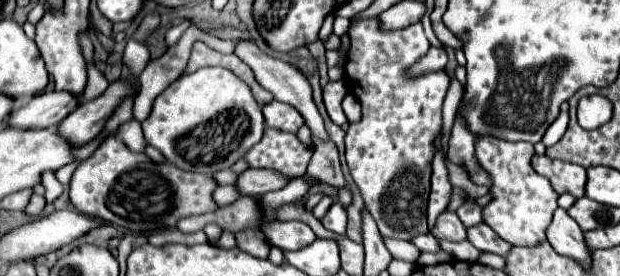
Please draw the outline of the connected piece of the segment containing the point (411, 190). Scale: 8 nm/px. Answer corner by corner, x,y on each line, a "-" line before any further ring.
378,18
358,20
350,28
350,40
350,54
344,68
346,82
348,90
362,104
362,120
350,124
346,132
346,162
350,168
350,176
364,198
366,210
376,220
380,234
384,238
398,238
410,242
420,234
428,234
426,202
430,194
430,162
434,158
432,140
442,130
442,102
450,78
444,70
414,80
408,80
404,76
406,68
410,68
410,64
414,64
430,48
422,24
410,24
404,30
384,32
378,26

